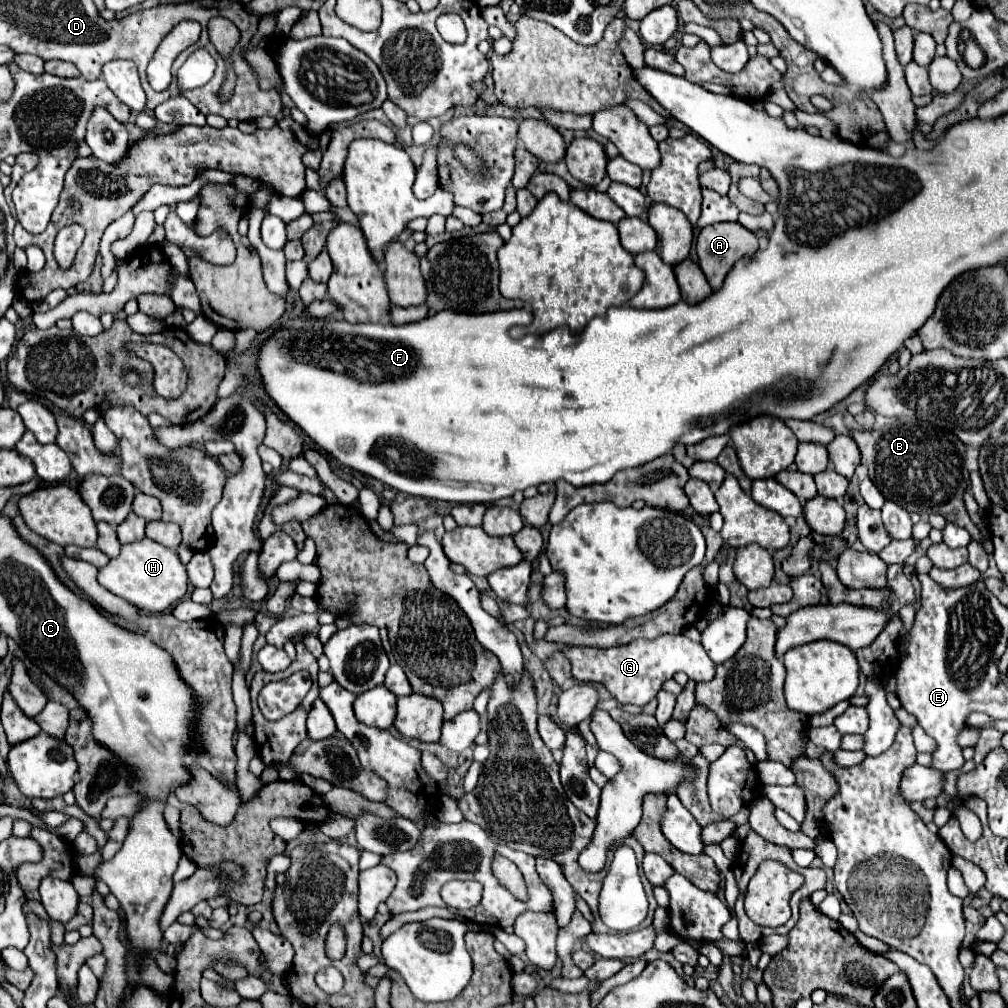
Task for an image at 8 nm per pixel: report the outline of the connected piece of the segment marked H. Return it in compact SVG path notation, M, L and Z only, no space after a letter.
M144 537L142 541L122 545L122 551L104 569L98 571L98 583L118 597L134 603L142 611L162 613L178 603L186 595L188 575L180 563L176 551L162 547L160 543Z

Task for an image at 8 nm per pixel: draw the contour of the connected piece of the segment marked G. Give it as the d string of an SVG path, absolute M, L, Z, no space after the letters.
M662 635L654 641L636 641L626 647L568 647L566 657L572 665L572 677L586 683L602 683L618 703L646 705L662 689L662 683L672 679L678 671L684 671L692 681L714 679L716 665L710 663L704 647L690 641L686 635Z

